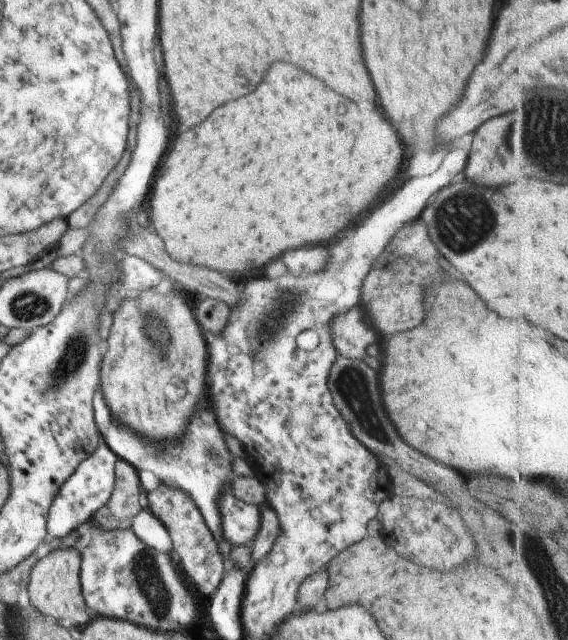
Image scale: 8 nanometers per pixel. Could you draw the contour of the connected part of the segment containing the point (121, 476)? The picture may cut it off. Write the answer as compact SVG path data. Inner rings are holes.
M117 459L115 463L115 485L111 491L109 501L95 513L93 523L101 529L117 529L127 530L132 527L133 518L142 510L143 494L139 491L139 479L137 478L138 471L125 460Z

